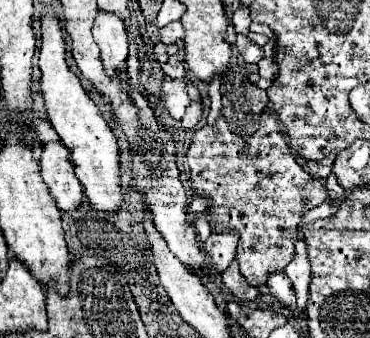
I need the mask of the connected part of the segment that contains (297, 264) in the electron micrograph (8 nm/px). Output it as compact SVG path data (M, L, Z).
M296 241L296 255L288 263L286 273L288 273L292 287L294 287L294 293L296 293L296 309L300 313L304 313L306 301L308 301L308 285L310 285L310 265L308 265L304 241Z

